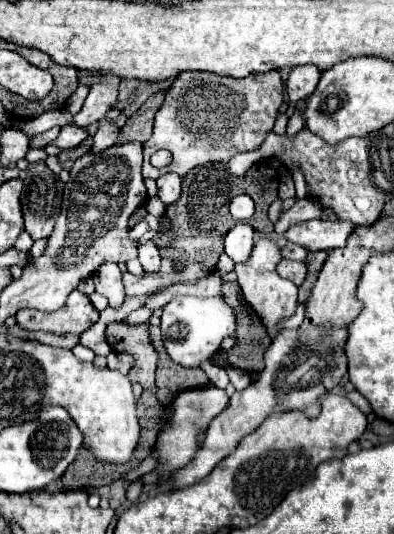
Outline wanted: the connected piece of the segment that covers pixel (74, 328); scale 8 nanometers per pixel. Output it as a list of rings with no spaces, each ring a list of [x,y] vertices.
[[[75,290],[69,294],[69,300],[63,308],[55,312],[39,312],[39,310],[19,310],[17,324],[25,330],[43,330],[53,334],[81,334],[91,324],[95,324],[99,312],[91,304],[89,296]]]

